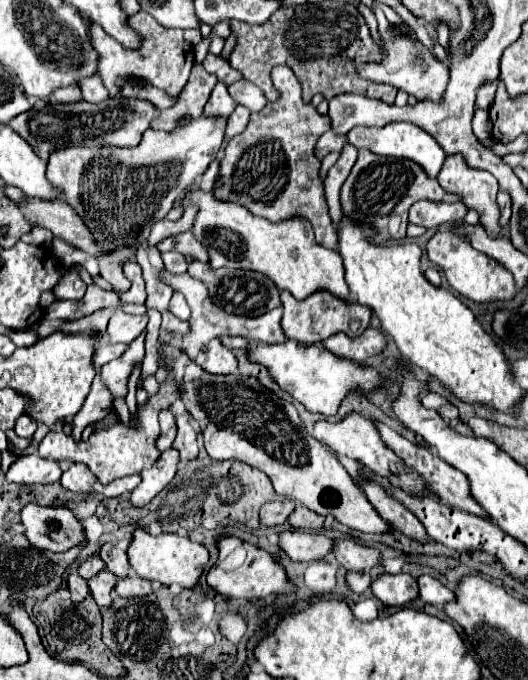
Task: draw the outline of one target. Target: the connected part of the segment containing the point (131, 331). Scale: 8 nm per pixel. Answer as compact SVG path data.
M116 310L108 322L108 336L110 342L124 342L130 344L148 324L148 316L130 316L122 310Z

